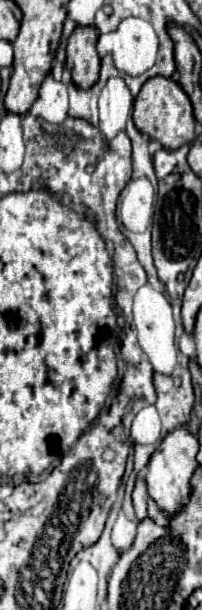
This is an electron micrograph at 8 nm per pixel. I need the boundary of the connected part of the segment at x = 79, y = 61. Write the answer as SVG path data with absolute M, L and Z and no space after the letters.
M87 27L87 29L75 29L69 37L69 43L67 43L67 67L71 69L71 77L73 77L73 83L77 83L79 87L91 87L97 79L99 79L99 53L95 49L97 45L97 31L95 27Z

